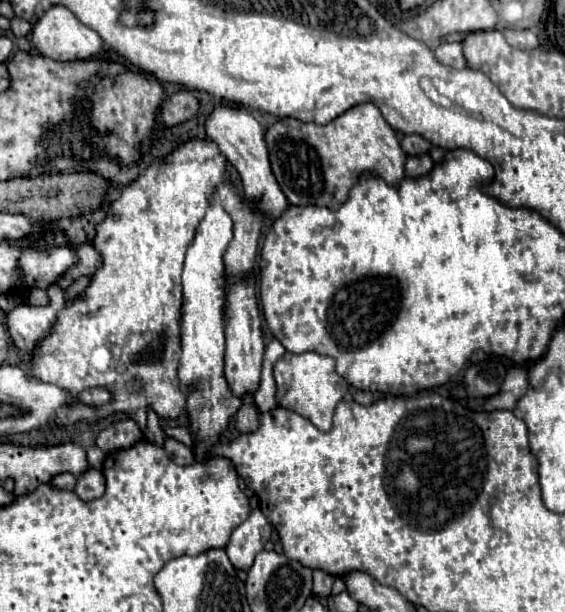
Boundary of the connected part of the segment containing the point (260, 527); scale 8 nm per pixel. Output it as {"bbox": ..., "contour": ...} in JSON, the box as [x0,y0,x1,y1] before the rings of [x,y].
{"bbox":[225,510,271,570],"contour":[[[253,510],[249,518],[231,534],[229,544],[225,546],[225,552],[235,568],[247,570],[255,556],[263,550],[265,542],[271,536],[271,524],[261,514],[261,510]]]}

